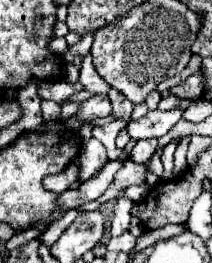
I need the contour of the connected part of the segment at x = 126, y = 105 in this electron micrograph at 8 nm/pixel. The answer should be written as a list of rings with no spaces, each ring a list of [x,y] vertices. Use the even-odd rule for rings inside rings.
[[[110,90],[110,102],[112,102],[112,116],[118,118],[118,120],[126,120],[128,122],[134,104],[124,94],[120,94],[116,90]]]

